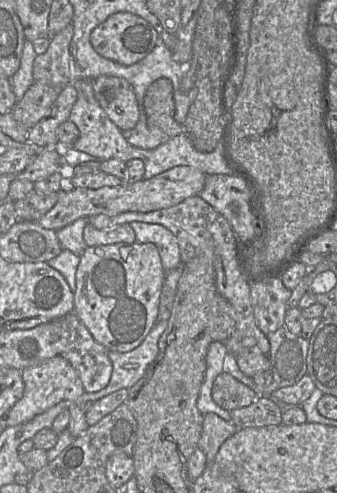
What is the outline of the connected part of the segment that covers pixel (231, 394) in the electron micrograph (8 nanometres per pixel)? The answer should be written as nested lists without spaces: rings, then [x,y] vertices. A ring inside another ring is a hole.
[[[225,372],[216,377],[211,395],[213,401],[227,411],[247,407],[260,397],[255,390]]]

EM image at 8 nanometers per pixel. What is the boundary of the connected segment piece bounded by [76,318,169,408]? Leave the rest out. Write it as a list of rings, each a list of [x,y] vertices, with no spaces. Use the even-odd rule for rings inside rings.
[[[169,318],[157,320],[143,342],[135,349],[125,353],[109,351],[112,374],[108,385],[94,393],[85,391],[76,404],[83,408],[119,389],[129,389],[135,385],[156,359],[159,352],[158,341],[167,328],[168,320]]]

